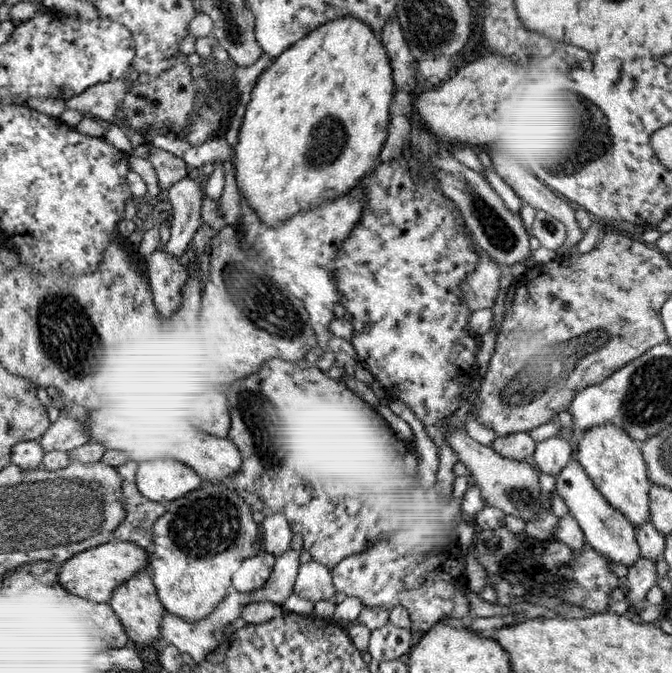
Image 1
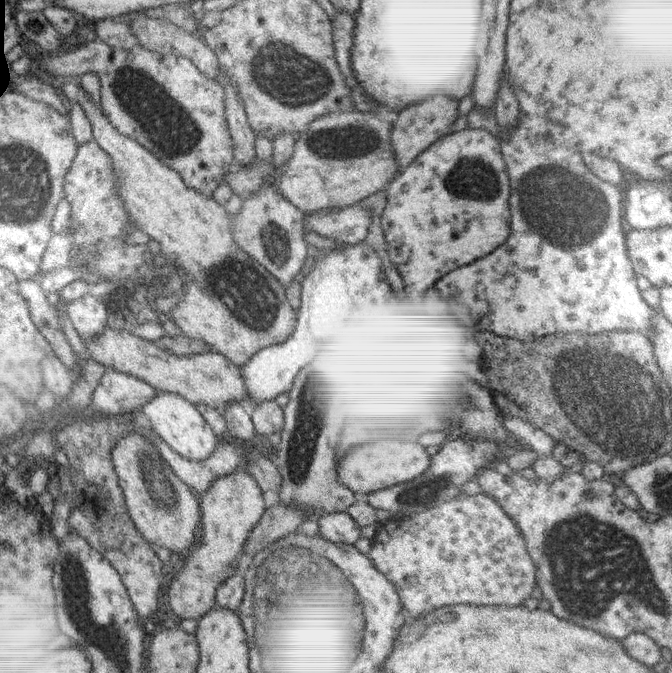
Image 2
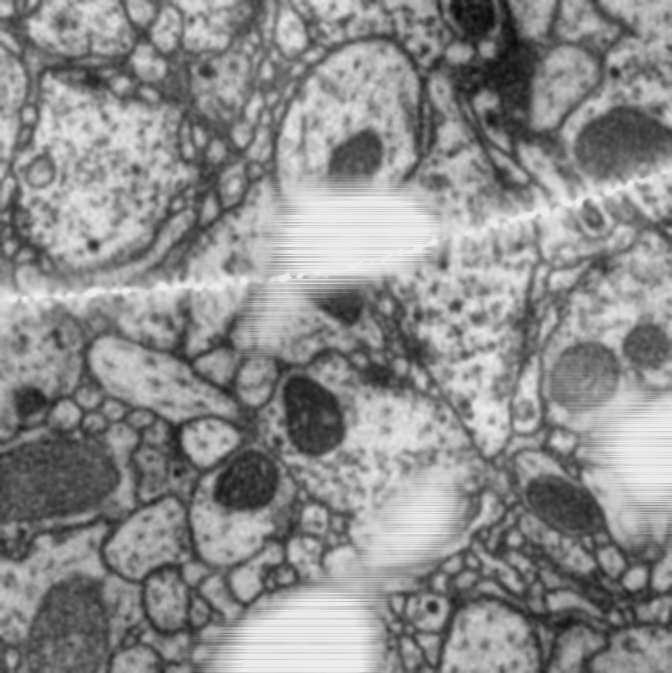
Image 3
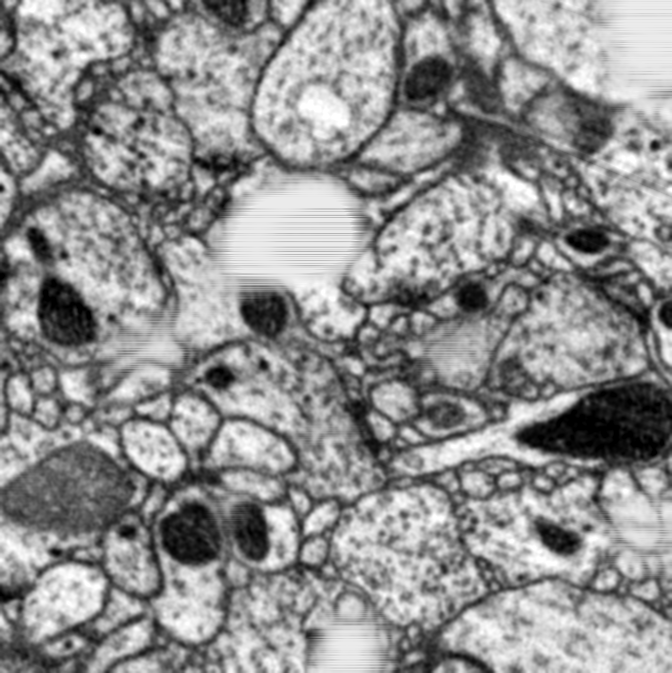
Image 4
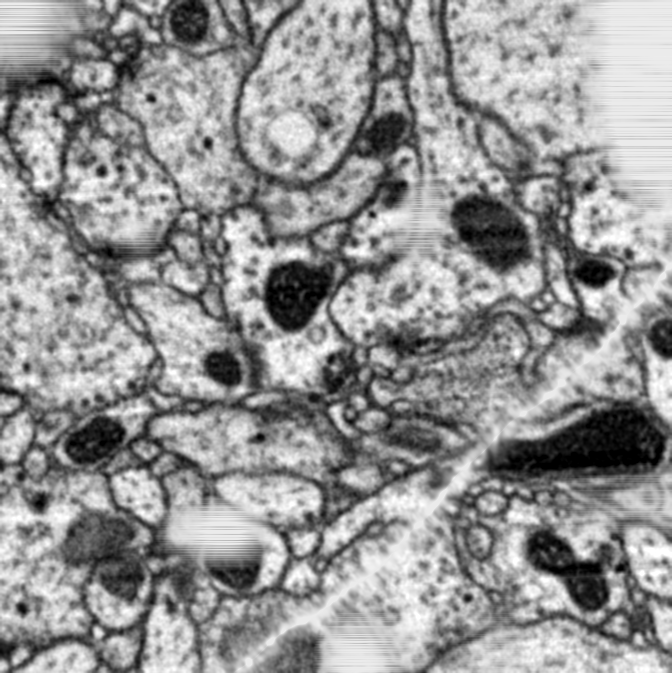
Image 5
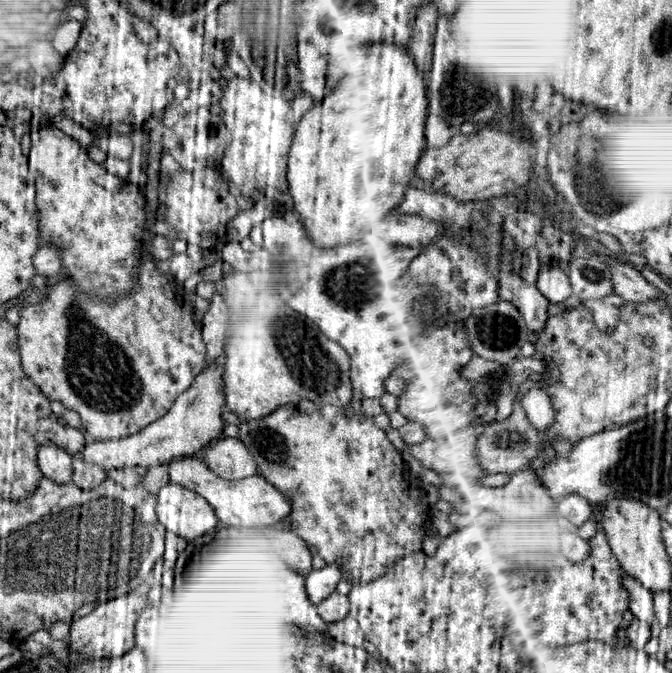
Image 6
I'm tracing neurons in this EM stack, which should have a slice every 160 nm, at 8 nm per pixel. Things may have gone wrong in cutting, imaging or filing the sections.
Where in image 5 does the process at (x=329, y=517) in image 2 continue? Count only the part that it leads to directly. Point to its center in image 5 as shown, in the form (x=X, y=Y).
(x=300, y=579)

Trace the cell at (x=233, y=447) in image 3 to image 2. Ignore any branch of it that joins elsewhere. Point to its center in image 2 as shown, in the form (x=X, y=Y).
(x=179, y=422)

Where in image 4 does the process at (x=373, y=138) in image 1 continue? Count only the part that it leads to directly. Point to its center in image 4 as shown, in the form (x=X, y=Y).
(x=332, y=87)

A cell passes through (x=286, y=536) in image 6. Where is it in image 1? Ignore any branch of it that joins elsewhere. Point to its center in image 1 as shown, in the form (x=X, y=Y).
(x=277, y=538)

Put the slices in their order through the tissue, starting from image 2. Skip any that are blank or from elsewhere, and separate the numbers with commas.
2, 5, 4, 6, 1, 3

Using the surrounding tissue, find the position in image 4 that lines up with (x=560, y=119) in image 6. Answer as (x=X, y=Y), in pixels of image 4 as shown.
(x=538, y=80)

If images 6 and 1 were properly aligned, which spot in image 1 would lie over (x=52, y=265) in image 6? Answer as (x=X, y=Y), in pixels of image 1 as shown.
(x=18, y=216)

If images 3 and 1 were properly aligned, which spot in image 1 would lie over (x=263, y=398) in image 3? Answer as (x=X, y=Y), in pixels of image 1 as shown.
(x=228, y=426)

